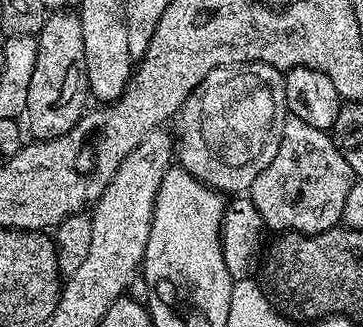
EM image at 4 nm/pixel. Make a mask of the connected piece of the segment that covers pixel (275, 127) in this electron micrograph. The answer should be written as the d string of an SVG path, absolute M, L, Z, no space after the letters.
M246 64L236 70L217 68L185 99L179 113L181 140L176 141L175 156L180 167L197 180L216 188L222 194L245 194L249 187L271 166L271 158L279 154L283 126L287 119L285 77L282 69L266 64Z

